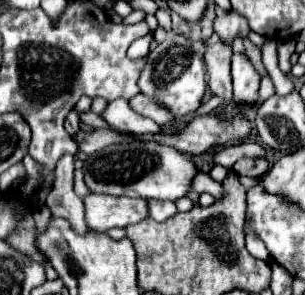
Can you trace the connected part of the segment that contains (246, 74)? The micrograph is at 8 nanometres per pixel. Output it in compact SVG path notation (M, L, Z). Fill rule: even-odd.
M232 54L232 82L236 102L254 104L258 100L260 74L254 70L246 54Z

